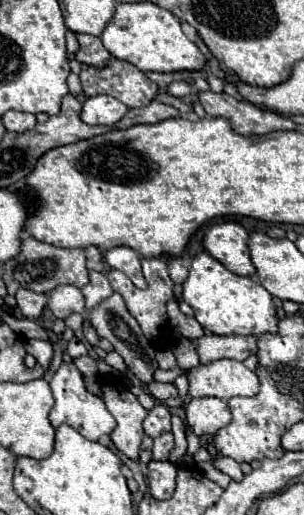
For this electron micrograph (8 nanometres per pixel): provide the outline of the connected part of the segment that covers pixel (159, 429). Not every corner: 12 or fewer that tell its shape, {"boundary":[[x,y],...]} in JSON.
{"boundary":[[156,404],[144,418],[144,432],[156,438],[170,432],[170,412]]}

